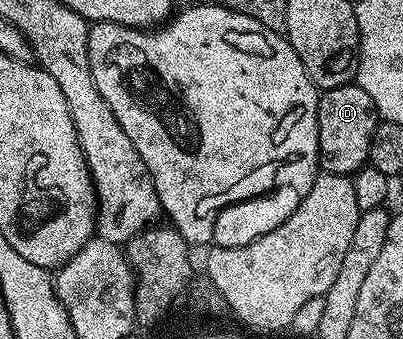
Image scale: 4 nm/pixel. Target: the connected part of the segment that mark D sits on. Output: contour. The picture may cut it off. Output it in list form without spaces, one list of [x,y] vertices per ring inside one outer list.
[[[352,84],[322,91],[317,104],[318,169],[329,174],[351,176],[368,165],[369,140],[373,140],[376,121],[375,105],[369,100],[365,88]]]

